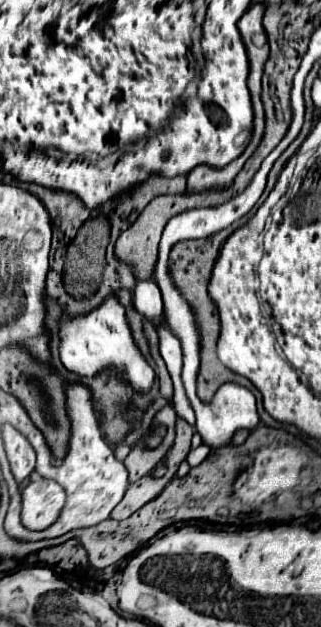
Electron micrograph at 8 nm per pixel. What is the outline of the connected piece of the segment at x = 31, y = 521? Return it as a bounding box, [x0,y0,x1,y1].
[21,480,65,530]

